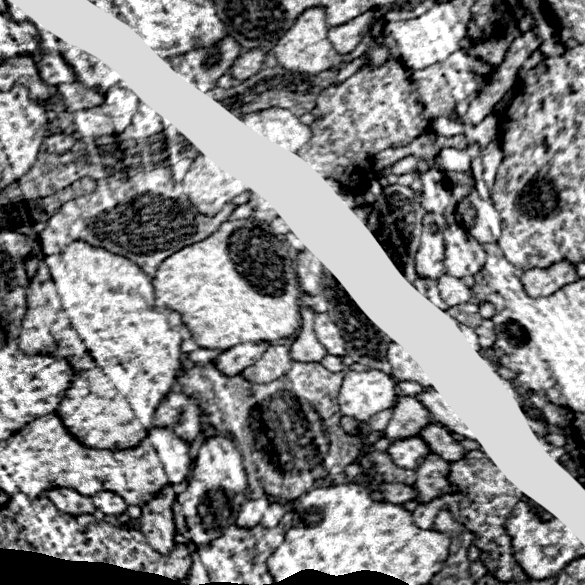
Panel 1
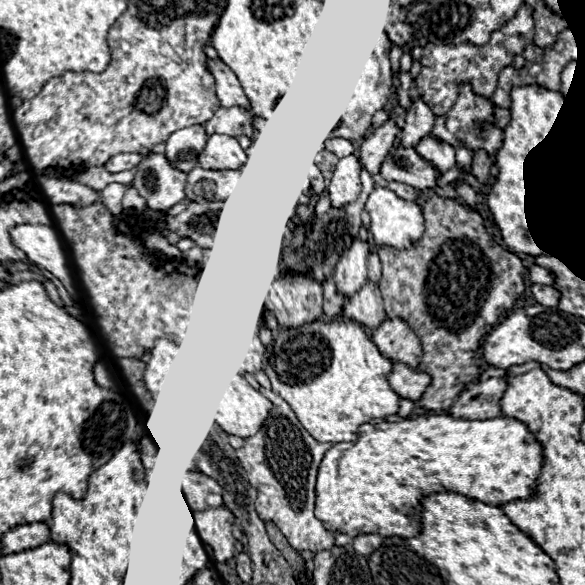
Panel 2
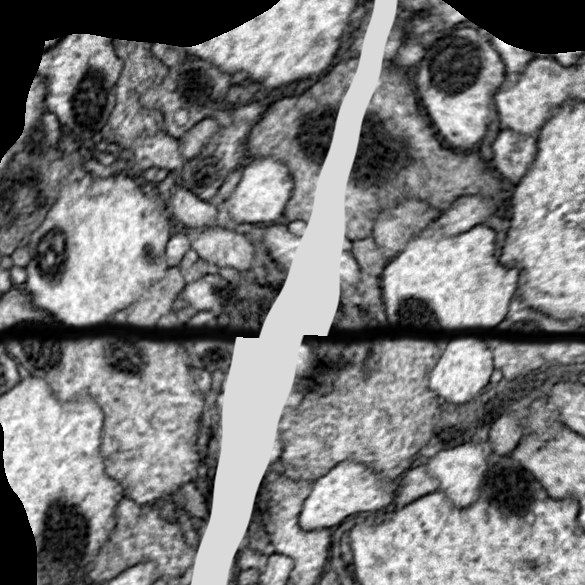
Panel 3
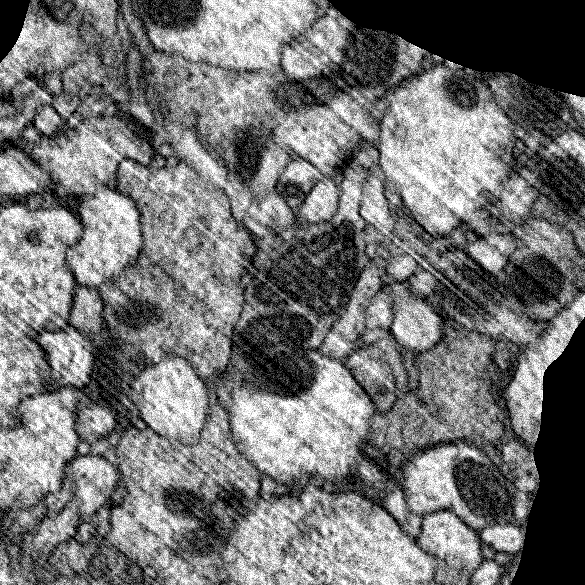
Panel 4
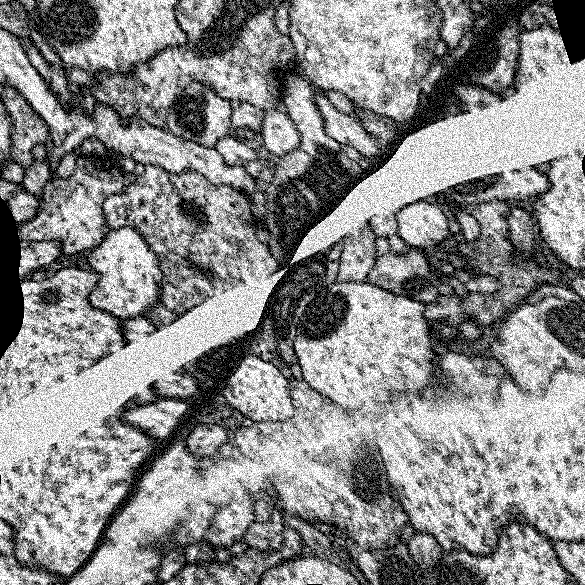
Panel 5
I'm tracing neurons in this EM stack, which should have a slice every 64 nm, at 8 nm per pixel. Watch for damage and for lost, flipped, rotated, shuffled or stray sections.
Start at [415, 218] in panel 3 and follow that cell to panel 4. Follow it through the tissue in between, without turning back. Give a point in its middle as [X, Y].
[374, 376]

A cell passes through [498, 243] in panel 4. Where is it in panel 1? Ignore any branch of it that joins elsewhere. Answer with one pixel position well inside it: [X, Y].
[406, 454]

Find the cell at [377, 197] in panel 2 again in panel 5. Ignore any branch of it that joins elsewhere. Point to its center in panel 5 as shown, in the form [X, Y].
[424, 225]

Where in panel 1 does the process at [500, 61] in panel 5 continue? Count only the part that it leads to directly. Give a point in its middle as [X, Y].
[431, 482]

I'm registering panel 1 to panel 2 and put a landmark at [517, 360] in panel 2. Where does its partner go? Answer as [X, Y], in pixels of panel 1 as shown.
[199, 462]

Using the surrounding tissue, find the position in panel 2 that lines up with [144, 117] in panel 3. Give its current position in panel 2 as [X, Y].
[447, 85]

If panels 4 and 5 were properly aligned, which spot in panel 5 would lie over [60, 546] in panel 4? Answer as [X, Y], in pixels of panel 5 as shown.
[249, 534]

